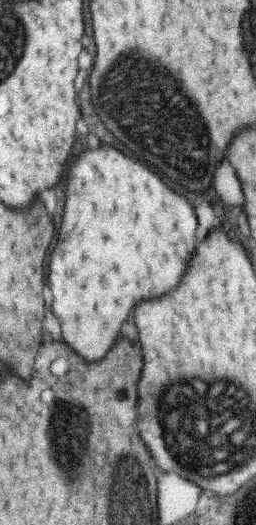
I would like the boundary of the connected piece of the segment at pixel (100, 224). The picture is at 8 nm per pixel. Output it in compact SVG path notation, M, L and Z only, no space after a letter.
M105 146L105 148L93 150L93 152L81 154L79 160L69 170L65 214L63 214L63 224L61 224L61 230L59 230L61 236L57 238L57 248L53 250L53 264L49 264L49 286L51 286L51 294L53 294L51 308L53 308L53 314L57 314L57 318L59 318L65 344L71 346L71 348L75 348L75 352L81 358L85 358L87 362L101 360L111 350L111 346L115 344L115 340L119 338L123 322L129 318L129 314L133 312L133 308L139 302L153 300L153 298L161 298L161 296L169 294L181 282L181 276L183 276L183 272L189 266L189 260L193 256L193 250L197 248L195 230L197 230L197 218L195 218L195 212L193 212L191 204L183 196L179 196L173 190L169 190L167 184L161 182L161 178L155 176L149 168L145 168L143 164L131 160L129 156L121 154L119 150L115 150L111 146Z

